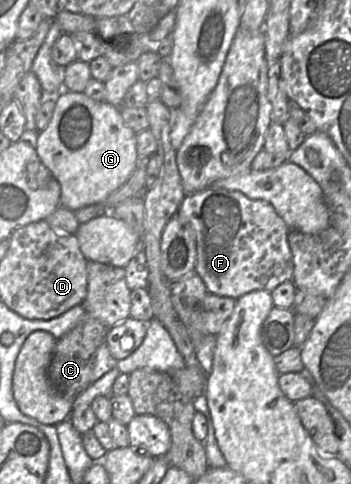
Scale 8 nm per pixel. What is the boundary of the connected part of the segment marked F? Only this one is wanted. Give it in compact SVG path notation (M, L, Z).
M206 188L186 195L176 215L186 218L195 232L195 272L201 277L209 293L237 300L255 290L271 292L283 282L292 280L294 265L288 244L290 229L270 203L251 199L238 190Z

